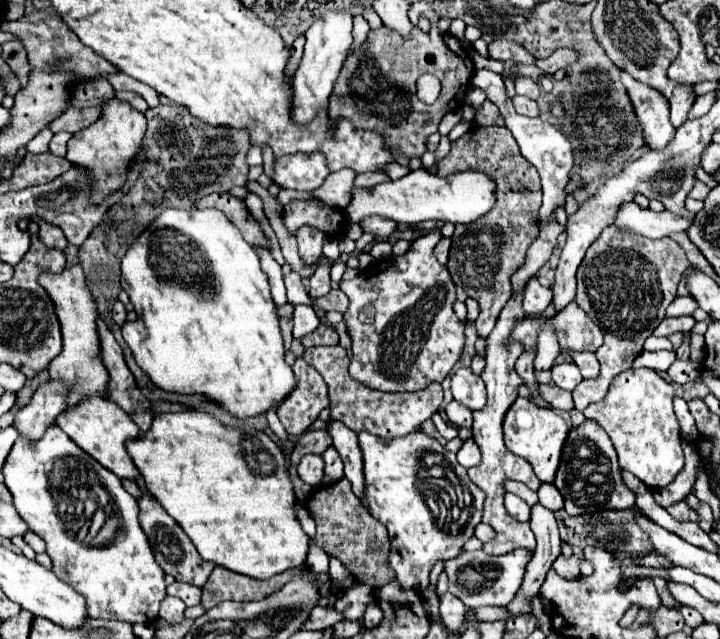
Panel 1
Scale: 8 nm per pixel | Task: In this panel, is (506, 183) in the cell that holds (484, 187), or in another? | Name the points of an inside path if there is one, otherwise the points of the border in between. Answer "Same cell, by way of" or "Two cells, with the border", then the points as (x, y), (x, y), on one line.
Two cells, with the border (461, 173), (465, 171), (484, 173), (495, 182), (496, 203), (486, 215)

